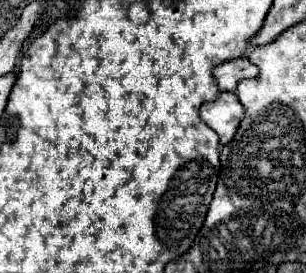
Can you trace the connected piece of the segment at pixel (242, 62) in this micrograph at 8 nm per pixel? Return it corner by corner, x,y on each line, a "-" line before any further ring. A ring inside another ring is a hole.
246,56
222,62
214,68
214,76
222,92
236,92
236,86
242,78
254,78
256,74
258,74
256,66

